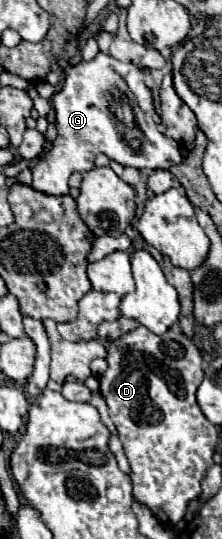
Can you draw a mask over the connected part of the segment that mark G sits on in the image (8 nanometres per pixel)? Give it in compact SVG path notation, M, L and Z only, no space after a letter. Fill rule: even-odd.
M97 53L91 61L79 61L73 65L67 75L63 89L53 95L53 109L55 109L55 127L57 127L57 141L53 149L45 155L45 159L33 169L33 183L31 187L45 195L67 195L67 179L73 171L91 171L93 161L99 153L105 153L111 161L119 165L133 167L133 169L169 169L181 161L179 145L173 139L167 139L157 125L153 123L153 97L147 85L143 83L143 69L135 63L123 63L113 59L111 55ZM115 91L121 91L129 101L139 103L139 109L145 115L143 135L145 141L141 143L139 151L133 151L129 145L121 143L117 137L117 127L113 123L113 113L109 111L109 101Z

